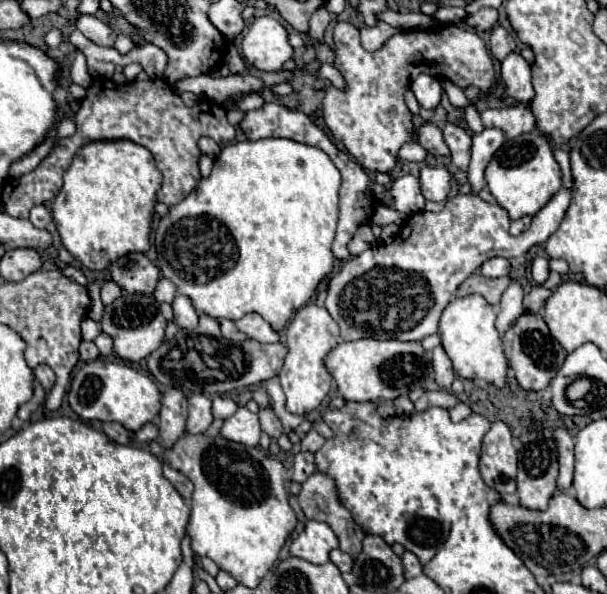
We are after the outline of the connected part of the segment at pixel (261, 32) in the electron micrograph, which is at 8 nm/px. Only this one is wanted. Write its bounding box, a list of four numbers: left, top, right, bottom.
[242,16,292,72]

